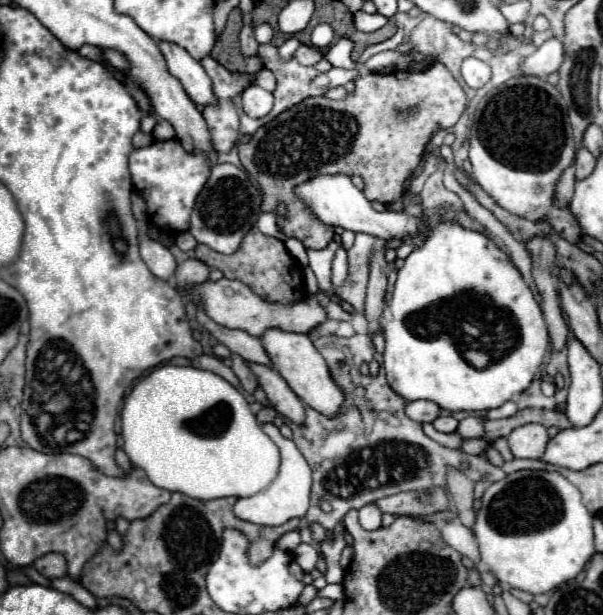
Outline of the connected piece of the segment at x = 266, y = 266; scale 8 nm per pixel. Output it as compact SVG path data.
M257 228L249 230L249 234L245 234L245 238L243 238L241 248L229 256L217 254L215 250L211 250L209 246L203 246L203 244L199 244L195 248L195 254L199 260L209 264L211 268L221 270L227 278L247 284L263 300L289 306L289 304L295 304L295 302L307 298L303 266L295 258L291 258L291 254L287 252L287 248L281 240L261 234Z

